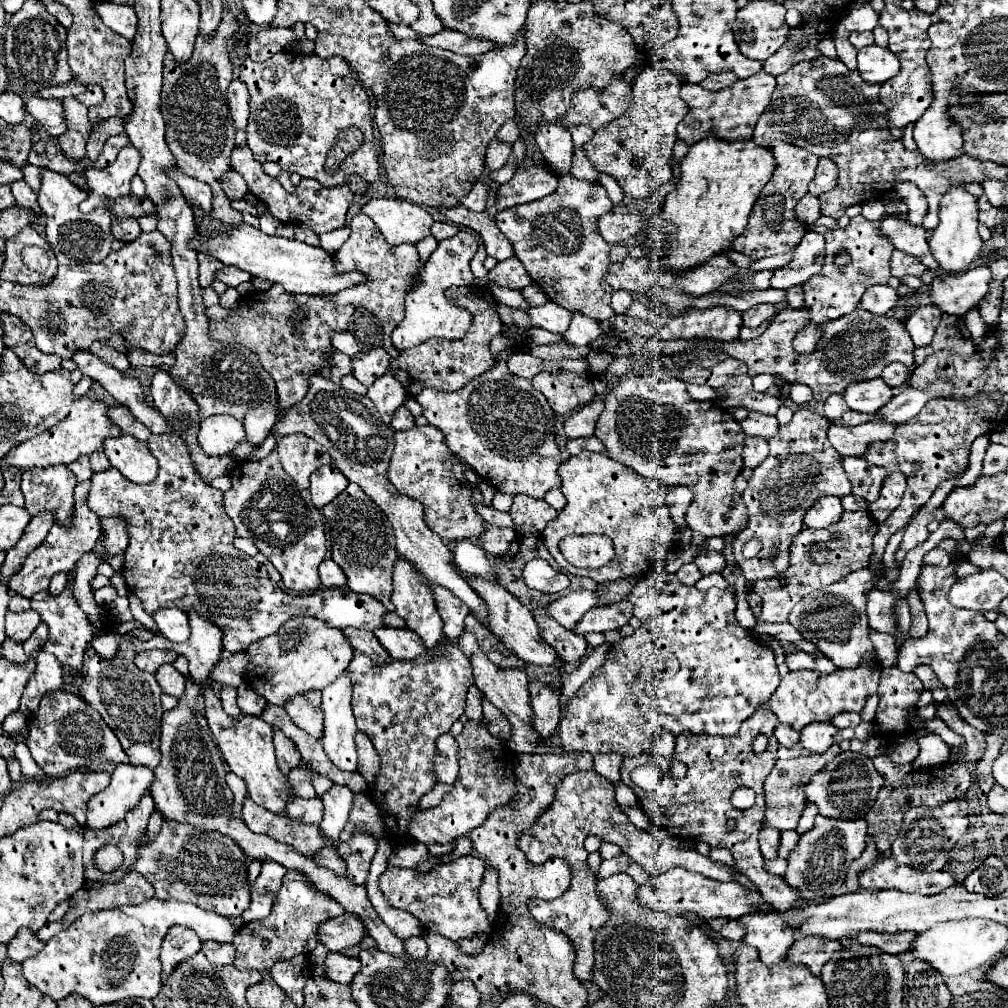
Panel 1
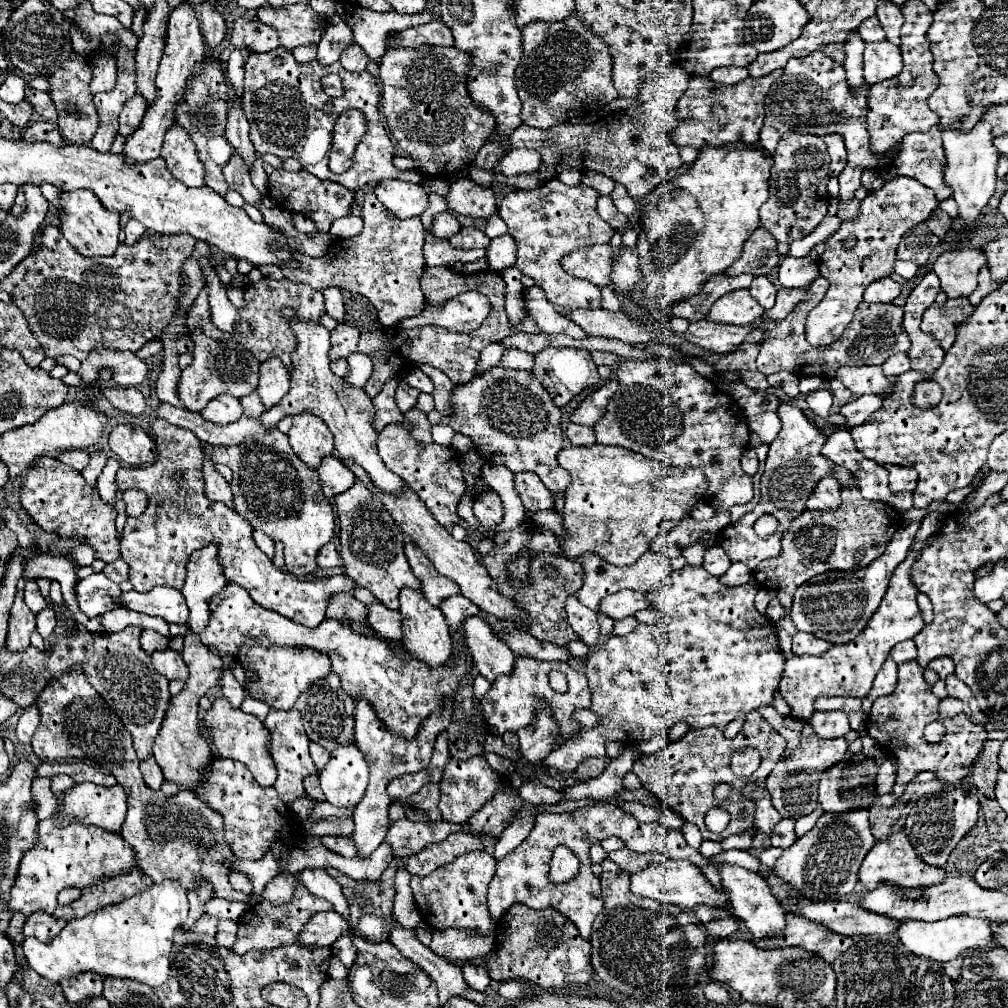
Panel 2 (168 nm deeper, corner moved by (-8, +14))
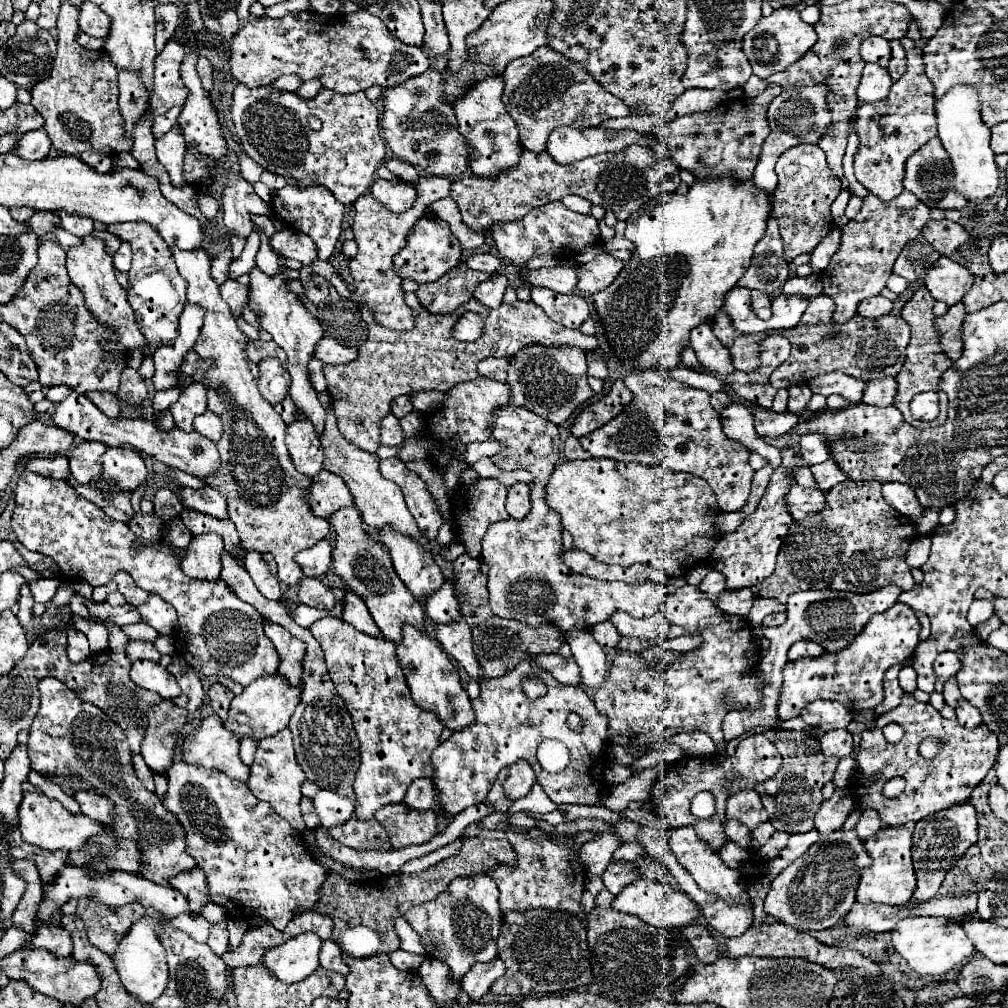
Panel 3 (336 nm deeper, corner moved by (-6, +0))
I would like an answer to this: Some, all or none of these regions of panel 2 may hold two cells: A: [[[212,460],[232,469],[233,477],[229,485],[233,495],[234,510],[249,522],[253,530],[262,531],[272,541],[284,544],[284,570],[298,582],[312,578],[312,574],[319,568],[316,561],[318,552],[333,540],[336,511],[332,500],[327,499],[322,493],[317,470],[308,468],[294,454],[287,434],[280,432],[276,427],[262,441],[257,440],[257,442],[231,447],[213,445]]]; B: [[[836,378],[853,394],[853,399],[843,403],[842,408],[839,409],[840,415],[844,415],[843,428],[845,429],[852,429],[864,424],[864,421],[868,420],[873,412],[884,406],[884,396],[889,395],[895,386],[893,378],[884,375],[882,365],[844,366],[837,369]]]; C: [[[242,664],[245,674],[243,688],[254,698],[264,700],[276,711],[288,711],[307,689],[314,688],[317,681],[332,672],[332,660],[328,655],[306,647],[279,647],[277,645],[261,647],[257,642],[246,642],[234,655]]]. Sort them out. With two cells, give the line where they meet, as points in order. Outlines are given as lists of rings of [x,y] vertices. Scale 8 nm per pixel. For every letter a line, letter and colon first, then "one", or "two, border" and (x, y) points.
A: one
B: two, border (883, 396), (881, 394), (869, 393), (853, 397)
C: one

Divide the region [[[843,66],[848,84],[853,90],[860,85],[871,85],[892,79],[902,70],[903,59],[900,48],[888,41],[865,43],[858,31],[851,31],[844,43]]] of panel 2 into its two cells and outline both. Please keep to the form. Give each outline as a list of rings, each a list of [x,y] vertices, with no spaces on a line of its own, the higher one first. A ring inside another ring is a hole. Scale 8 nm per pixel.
[[[851,31],[847,35],[847,43],[844,43],[845,58],[843,66],[846,71],[849,87],[853,88],[853,90],[865,84],[863,78],[863,53],[865,46],[866,43],[861,39],[858,31]]]
[[[888,41],[866,43],[863,53],[863,78],[865,83],[876,85],[902,70],[900,48]]]

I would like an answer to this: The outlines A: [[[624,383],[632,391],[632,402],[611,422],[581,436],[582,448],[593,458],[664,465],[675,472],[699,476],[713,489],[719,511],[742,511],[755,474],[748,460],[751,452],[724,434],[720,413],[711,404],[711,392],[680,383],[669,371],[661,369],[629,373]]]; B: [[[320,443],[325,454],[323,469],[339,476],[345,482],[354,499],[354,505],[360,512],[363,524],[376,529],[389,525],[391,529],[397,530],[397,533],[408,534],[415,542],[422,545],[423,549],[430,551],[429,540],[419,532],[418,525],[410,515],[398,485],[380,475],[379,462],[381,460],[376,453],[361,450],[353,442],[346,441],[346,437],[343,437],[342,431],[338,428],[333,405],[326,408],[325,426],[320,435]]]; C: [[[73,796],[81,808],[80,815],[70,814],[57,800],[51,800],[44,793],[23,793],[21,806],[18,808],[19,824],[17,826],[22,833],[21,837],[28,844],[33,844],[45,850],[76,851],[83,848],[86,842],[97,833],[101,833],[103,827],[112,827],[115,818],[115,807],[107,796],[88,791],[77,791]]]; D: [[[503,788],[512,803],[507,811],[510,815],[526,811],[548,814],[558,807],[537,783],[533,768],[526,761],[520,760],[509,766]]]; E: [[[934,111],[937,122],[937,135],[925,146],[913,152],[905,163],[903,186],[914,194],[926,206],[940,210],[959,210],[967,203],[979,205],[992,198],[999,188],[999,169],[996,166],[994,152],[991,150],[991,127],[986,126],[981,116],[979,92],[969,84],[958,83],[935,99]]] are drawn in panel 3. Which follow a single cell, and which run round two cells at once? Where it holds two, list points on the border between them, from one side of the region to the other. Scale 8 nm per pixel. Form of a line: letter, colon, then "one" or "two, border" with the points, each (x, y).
A: one
B: one
C: two, border (81, 814), (84, 813), (104, 825)
D: two, border (536, 781), (523, 797), (519, 797), (512, 803)
E: two, border (937, 134), (950, 161), (952, 184), (967, 202)

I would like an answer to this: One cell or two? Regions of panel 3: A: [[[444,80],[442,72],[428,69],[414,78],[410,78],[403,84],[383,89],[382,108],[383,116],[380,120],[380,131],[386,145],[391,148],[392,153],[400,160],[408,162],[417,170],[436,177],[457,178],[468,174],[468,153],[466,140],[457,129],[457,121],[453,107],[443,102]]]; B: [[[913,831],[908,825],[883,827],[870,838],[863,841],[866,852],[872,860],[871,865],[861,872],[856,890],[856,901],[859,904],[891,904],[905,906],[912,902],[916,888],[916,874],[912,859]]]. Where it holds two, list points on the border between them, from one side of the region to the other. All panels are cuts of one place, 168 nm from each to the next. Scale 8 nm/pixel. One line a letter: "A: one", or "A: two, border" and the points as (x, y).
A: one
B: one

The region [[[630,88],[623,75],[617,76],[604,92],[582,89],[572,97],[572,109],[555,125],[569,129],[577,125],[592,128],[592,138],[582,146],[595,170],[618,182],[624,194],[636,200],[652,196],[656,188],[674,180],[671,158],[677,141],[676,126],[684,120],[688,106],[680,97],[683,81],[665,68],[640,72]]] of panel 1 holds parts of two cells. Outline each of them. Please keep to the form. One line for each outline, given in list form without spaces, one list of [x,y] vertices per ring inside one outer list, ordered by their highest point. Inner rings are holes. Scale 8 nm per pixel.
[[[648,68],[640,72],[632,86],[632,103],[624,114],[616,117],[615,120],[605,124],[593,132],[592,138],[582,146],[584,155],[592,163],[595,170],[601,174],[608,174],[618,182],[624,194],[632,196],[636,200],[642,200],[652,196],[656,188],[662,184],[674,180],[671,158],[673,155],[674,142],[677,141],[676,126],[684,120],[688,106],[680,97],[683,81],[679,76],[665,68]]]
[[[621,75],[614,78],[604,92],[598,92],[595,88],[582,89],[573,94],[572,101],[572,109],[557,120],[555,125],[567,130],[585,125],[594,132],[631,107],[632,88]]]

